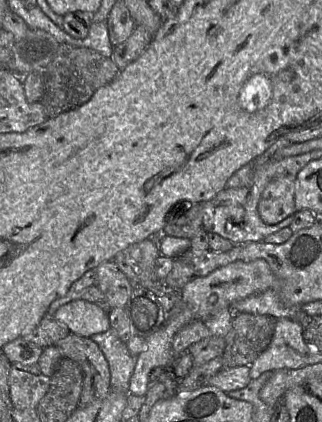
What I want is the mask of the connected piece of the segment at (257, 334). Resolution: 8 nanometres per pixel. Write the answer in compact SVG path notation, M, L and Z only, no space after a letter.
M234 313L232 328L225 336L223 368L251 366L271 343L277 318L251 313Z

